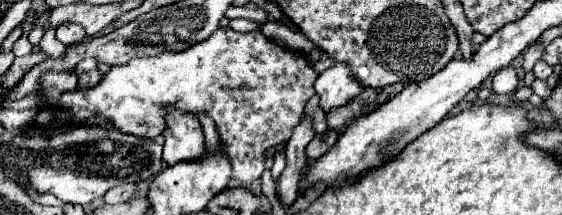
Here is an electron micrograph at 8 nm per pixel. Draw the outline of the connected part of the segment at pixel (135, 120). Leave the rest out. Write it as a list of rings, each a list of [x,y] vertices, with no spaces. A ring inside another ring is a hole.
[[[221,27],[211,39],[183,53],[161,53],[157,57],[143,57],[121,67],[111,67],[97,87],[63,93],[61,105],[67,109],[65,113],[53,115],[41,111],[35,121],[39,125],[57,127],[71,121],[95,125],[95,115],[103,115],[111,119],[119,131],[155,139],[165,129],[163,113],[167,109],[177,107],[191,113],[207,111],[215,119],[227,157],[233,163],[231,177],[249,187],[265,169],[265,151],[291,137],[291,129],[299,123],[305,103],[315,95],[315,79],[317,73],[303,55],[267,41],[261,31],[237,33],[231,27]]]

